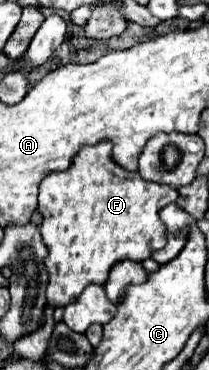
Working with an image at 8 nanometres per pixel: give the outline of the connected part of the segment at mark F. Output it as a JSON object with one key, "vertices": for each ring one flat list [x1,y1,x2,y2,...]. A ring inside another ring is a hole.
{"vertices":[[103,141,97,145,83,147,69,169,47,175,39,185,39,213,43,215,41,235,47,247,45,269,49,275,47,285,47,305,57,309,73,303,87,285,97,283,105,285,109,269,119,261,145,261,153,251,165,247,165,223,159,217,159,211,177,201,177,191,171,187,163,187,159,183,147,183,137,173,123,171,111,159,111,143]]}

